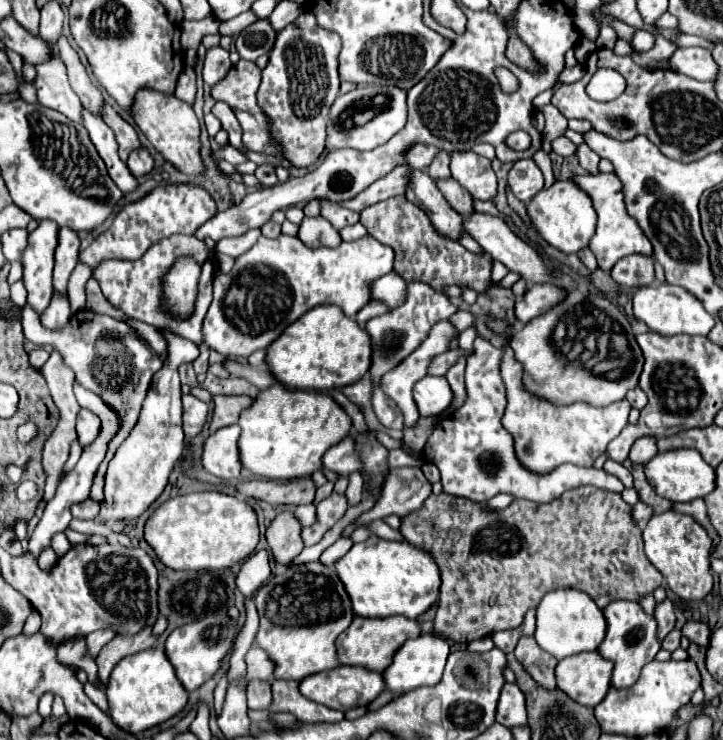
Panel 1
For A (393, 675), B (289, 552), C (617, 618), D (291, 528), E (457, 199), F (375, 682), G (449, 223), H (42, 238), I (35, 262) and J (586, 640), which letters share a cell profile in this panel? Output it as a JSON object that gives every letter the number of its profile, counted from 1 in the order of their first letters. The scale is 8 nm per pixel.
{"A":1,"B":2,"C":3,"D":2,"E":4,"F":5,"G":6,"H":7,"I":7,"J":8}

